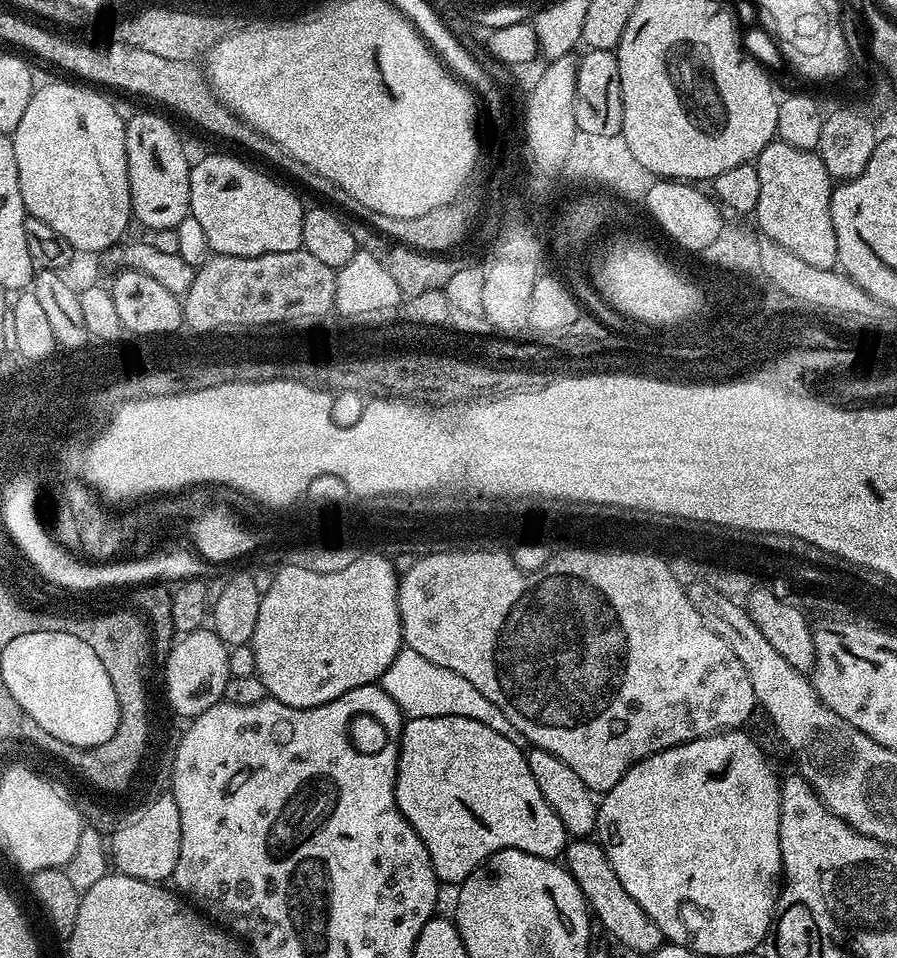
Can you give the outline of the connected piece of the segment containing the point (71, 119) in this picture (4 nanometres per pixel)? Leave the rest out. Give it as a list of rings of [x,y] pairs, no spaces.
[[[80,82],[68,83],[72,84],[44,84],[41,88],[39,85],[30,98],[30,106],[26,106],[26,114],[22,114],[22,122],[11,133],[16,183],[22,190],[27,215],[42,218],[72,248],[104,254],[107,248],[115,249],[125,239],[124,231],[134,220],[126,166],[126,120],[103,96],[103,91]]]

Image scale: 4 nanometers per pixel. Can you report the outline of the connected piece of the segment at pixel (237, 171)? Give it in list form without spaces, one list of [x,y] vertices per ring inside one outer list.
[[[213,151],[192,166],[190,215],[198,218],[215,255],[258,256],[302,248],[306,204],[290,189],[236,156]]]

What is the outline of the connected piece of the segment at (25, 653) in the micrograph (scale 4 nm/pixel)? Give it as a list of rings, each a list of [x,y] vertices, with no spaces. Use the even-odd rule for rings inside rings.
[[[24,636],[24,640],[16,640],[16,644],[12,644],[8,652],[4,652],[4,677],[9,680],[8,688],[13,688],[16,692],[22,708],[35,718],[38,726],[43,726],[46,734],[55,734],[61,742],[73,744],[76,748],[93,748],[102,742],[110,742],[110,738],[114,738],[114,730],[118,730],[120,721],[118,696],[112,696],[112,688],[108,688],[108,676],[104,676],[104,668],[96,664],[96,656],[92,656],[92,652],[88,652],[88,648],[84,648],[84,644],[80,644],[80,640],[75,640],[74,636]]]

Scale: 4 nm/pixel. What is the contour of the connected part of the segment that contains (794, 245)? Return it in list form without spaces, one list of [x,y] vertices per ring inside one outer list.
[[[777,138],[761,150],[754,163],[758,170],[758,182],[762,182],[762,190],[758,190],[754,219],[760,223],[763,235],[775,244],[786,246],[786,250],[798,254],[802,262],[810,262],[810,266],[835,269],[838,264],[838,238],[834,234],[834,222],[830,218],[834,181],[822,158],[815,151],[798,150]]]

